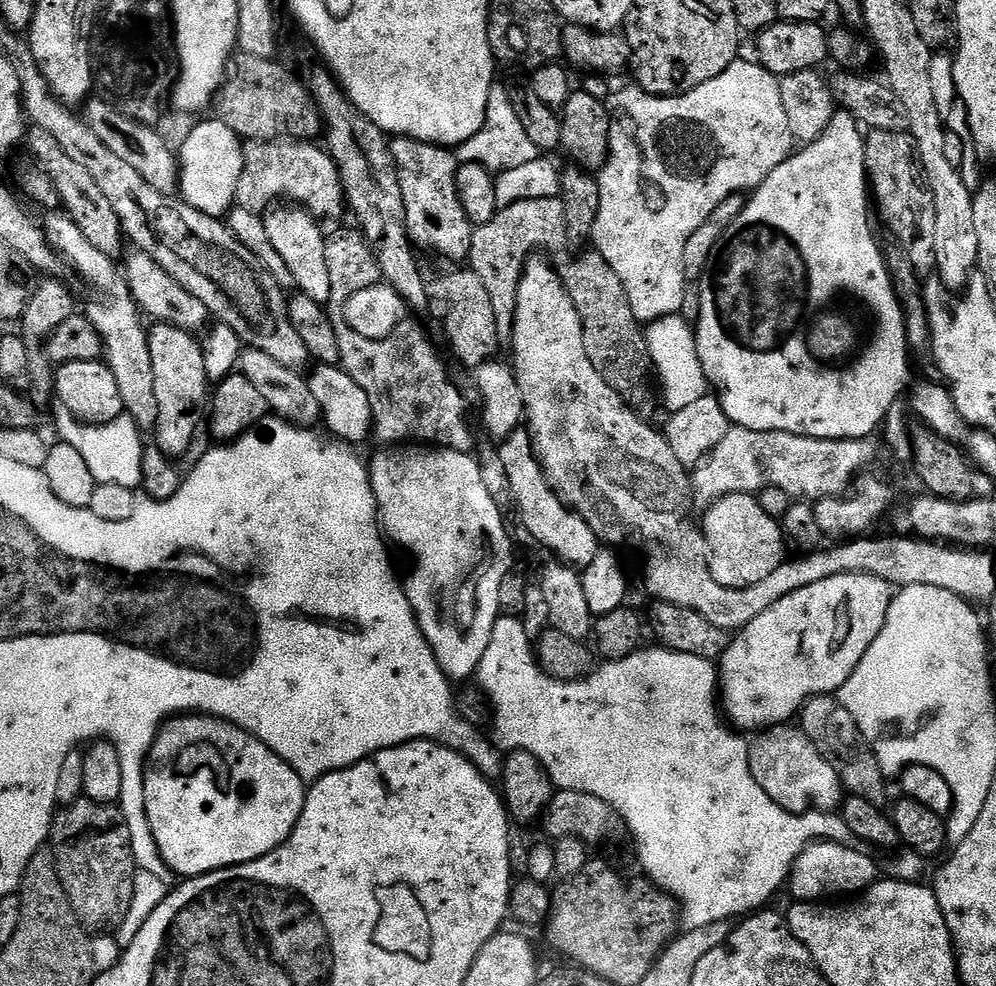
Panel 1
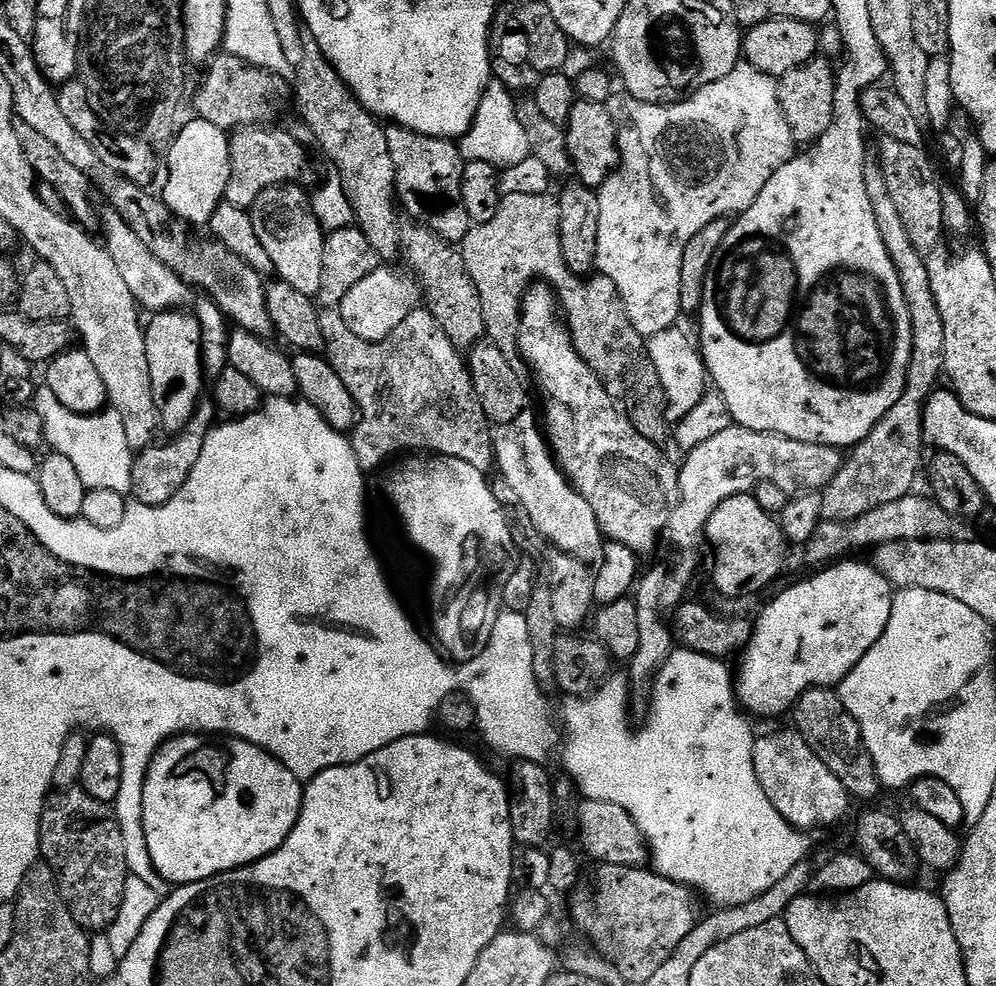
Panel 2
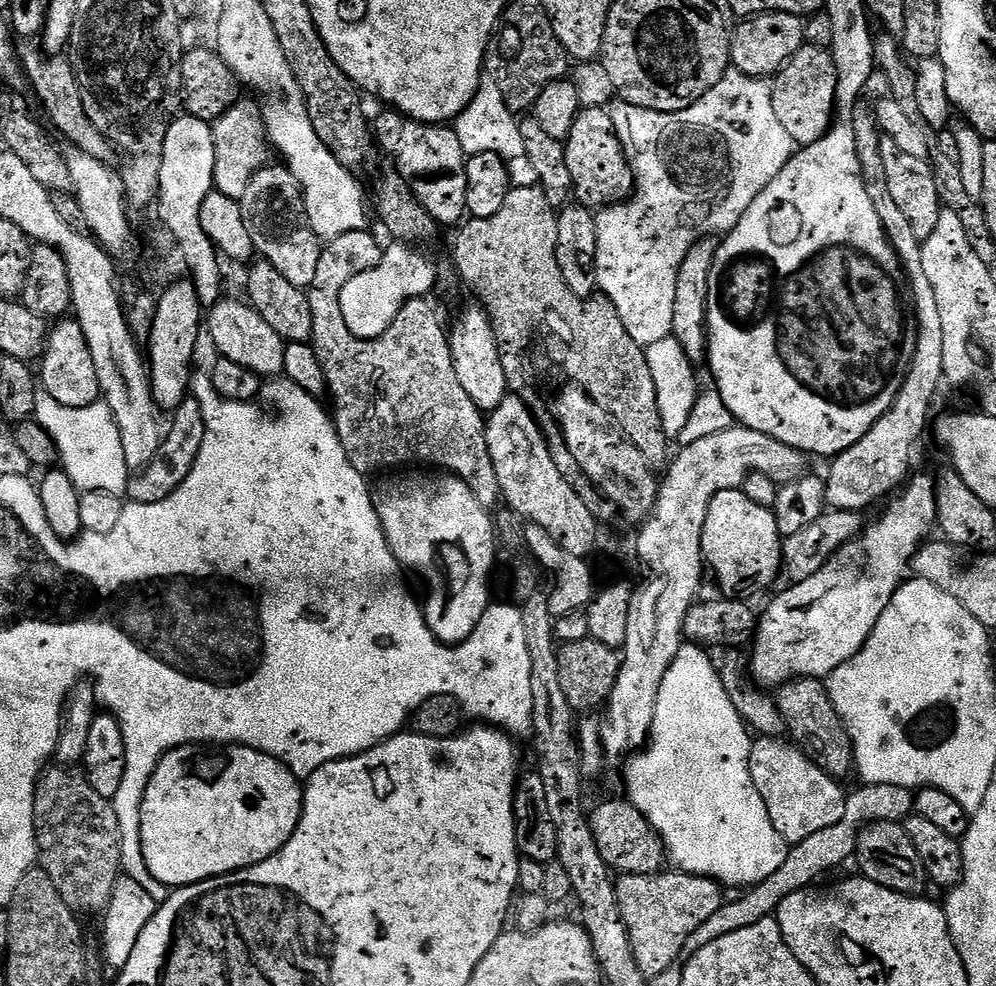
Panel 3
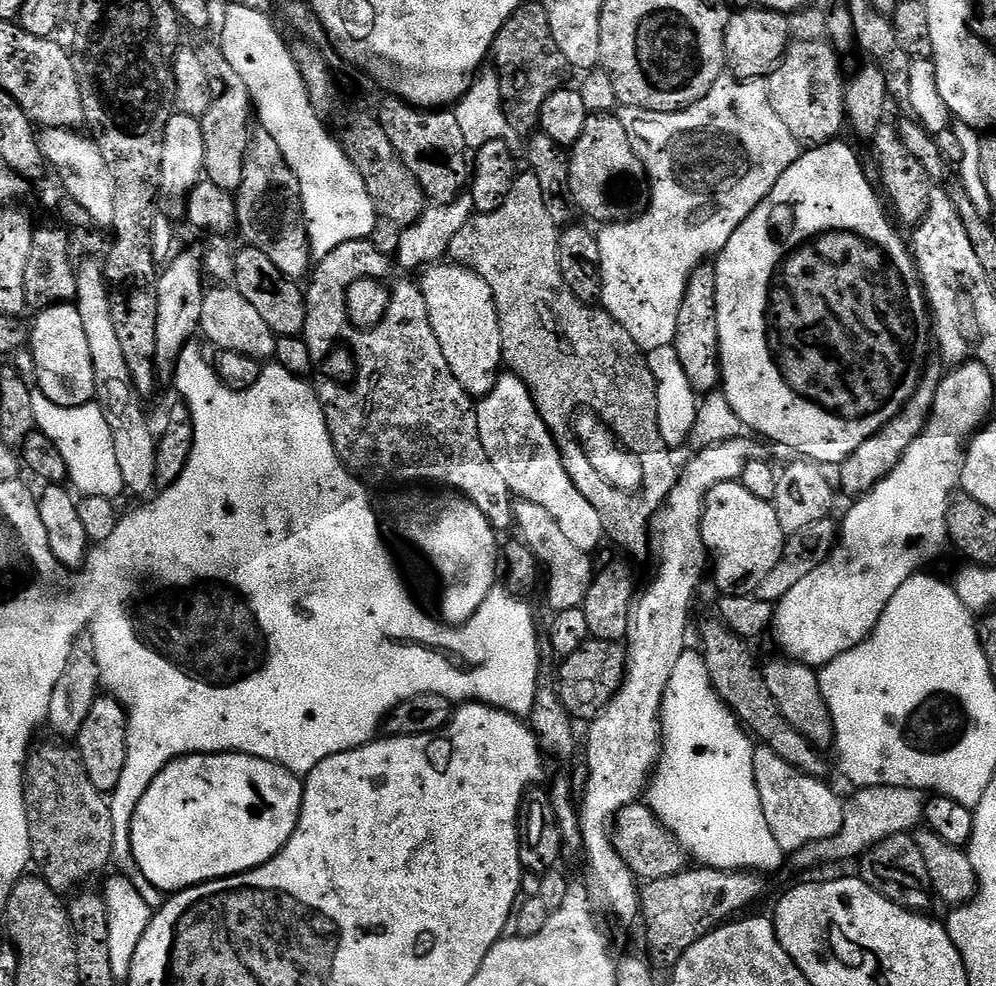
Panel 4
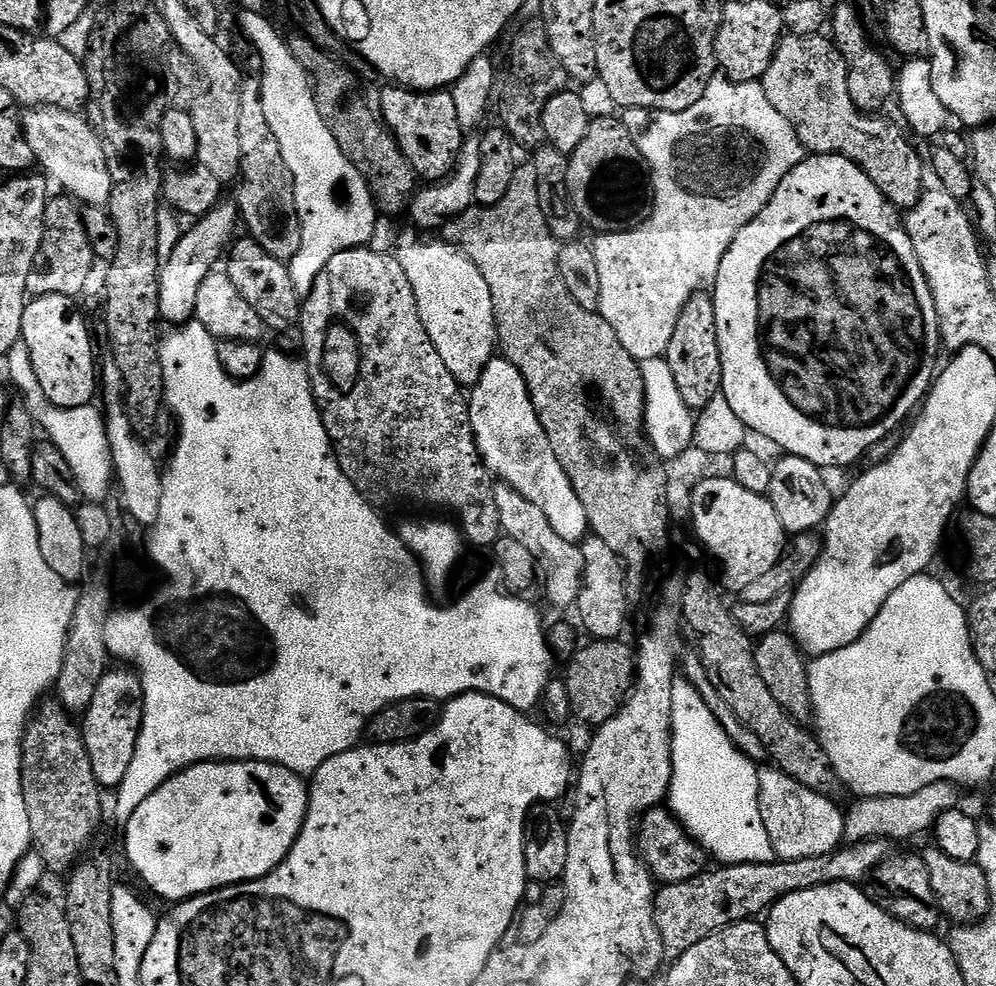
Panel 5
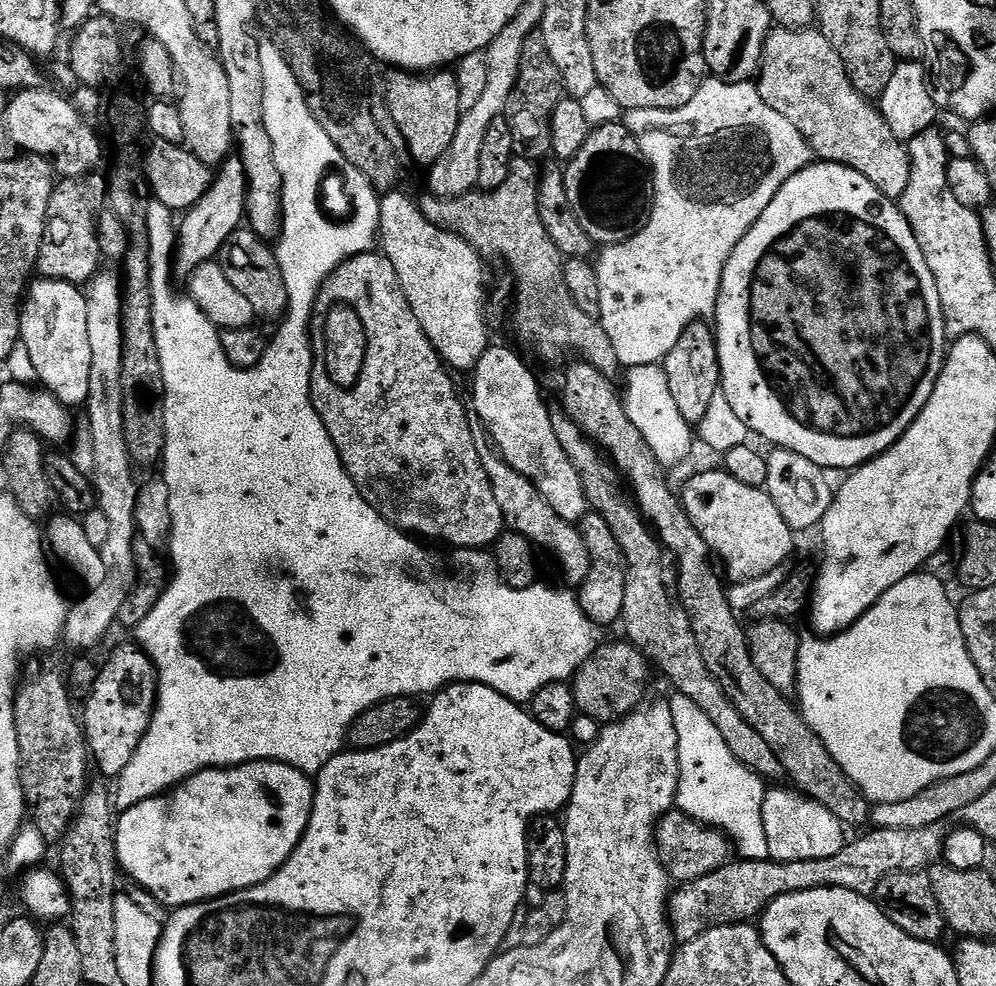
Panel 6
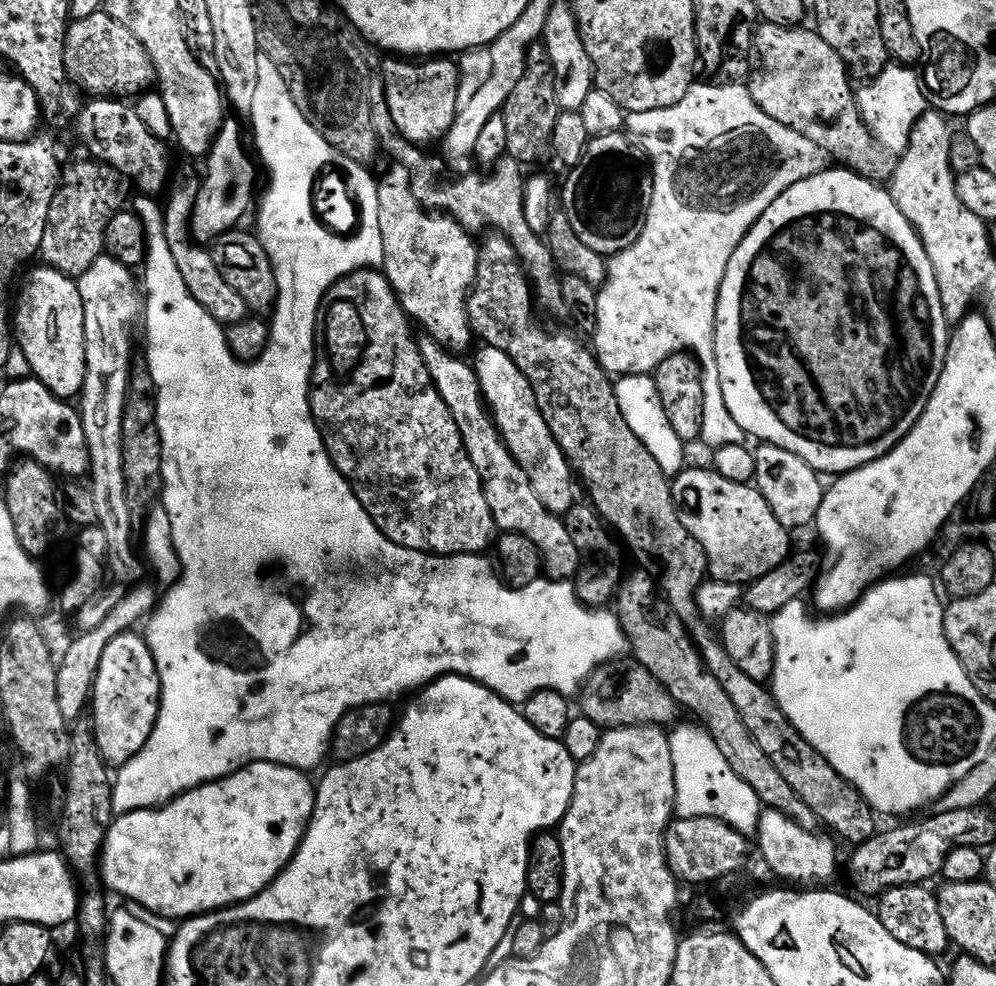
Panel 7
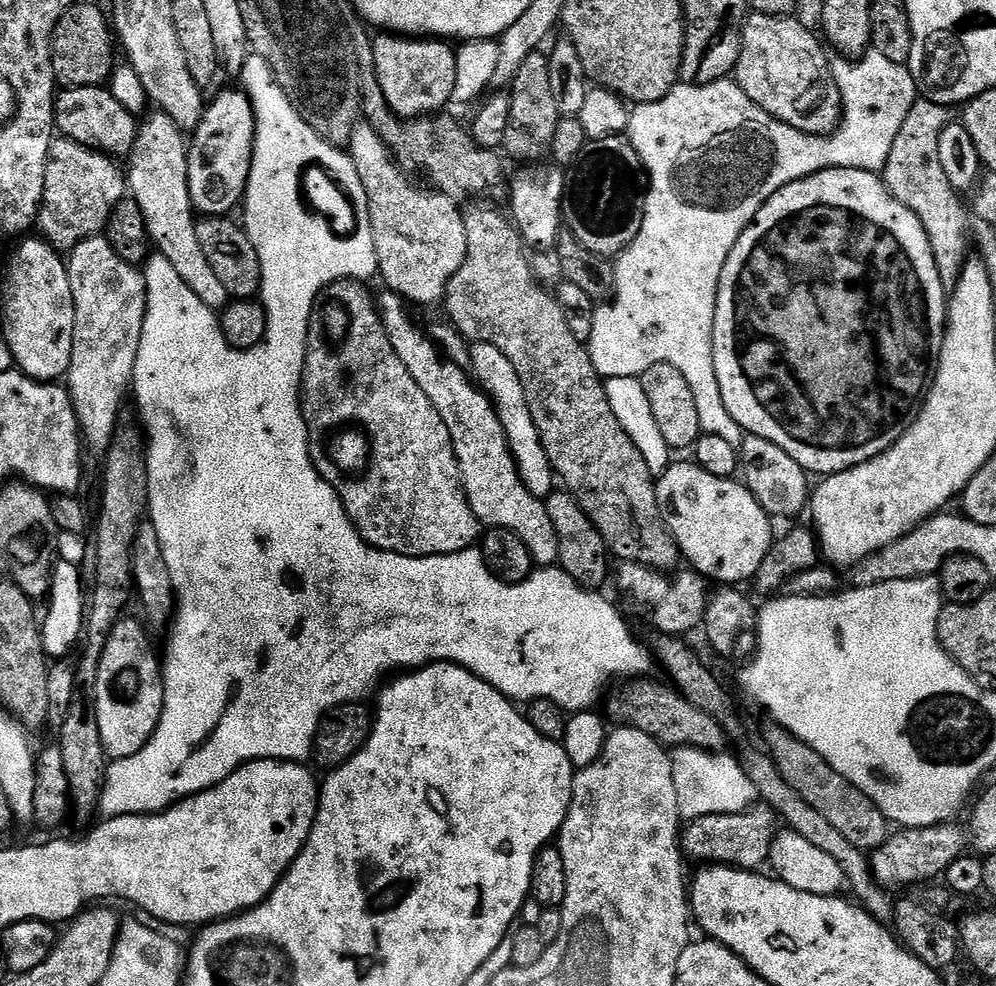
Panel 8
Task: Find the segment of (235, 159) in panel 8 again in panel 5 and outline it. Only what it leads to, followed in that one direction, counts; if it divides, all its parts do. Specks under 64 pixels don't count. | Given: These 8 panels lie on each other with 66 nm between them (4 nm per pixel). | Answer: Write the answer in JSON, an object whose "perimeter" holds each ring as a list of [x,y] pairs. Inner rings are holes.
{"perimeter":[[[221,202],[216,207],[211,208],[205,216],[199,217],[193,224],[196,225],[173,246],[172,253],[169,256],[167,253],[166,259],[160,266],[160,318],[165,325],[172,324],[168,326],[183,326],[195,317],[199,287],[202,286],[203,280],[219,265],[216,263],[219,260],[221,263],[226,249],[233,243],[234,235],[232,236],[232,231],[235,230],[236,224],[238,228],[237,205],[235,203]]]}

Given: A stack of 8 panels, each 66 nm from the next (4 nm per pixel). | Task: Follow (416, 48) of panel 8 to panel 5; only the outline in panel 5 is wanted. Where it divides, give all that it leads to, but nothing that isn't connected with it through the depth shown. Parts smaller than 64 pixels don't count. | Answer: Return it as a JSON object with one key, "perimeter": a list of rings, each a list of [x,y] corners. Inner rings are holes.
{"perimeter":[[[384,86],[380,92],[378,115],[392,133],[402,154],[410,162],[417,177],[424,182],[444,179],[456,167],[456,153],[466,139],[466,131],[458,122],[457,107],[451,91],[413,92],[410,88]]]}

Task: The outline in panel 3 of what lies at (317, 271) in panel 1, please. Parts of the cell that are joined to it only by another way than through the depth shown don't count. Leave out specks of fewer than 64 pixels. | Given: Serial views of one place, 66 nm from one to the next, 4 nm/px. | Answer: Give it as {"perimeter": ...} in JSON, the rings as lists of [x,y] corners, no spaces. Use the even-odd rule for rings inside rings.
{"perimeter":[[[269,163],[258,169],[254,178],[250,178],[250,186],[239,201],[242,219],[246,222],[246,230],[250,230],[253,249],[272,263],[274,270],[278,270],[283,278],[307,290],[311,288],[314,274],[318,271],[322,241],[314,234],[308,221],[304,191],[298,178],[294,178],[291,168],[280,164]]]}

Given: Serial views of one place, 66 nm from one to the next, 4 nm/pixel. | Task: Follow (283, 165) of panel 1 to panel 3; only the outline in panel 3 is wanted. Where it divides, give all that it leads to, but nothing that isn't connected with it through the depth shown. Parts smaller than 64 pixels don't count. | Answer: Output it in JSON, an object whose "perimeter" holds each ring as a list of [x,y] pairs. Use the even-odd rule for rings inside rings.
{"perimeter":[[[241,98],[234,107],[226,110],[211,125],[214,150],[217,162],[214,168],[215,191],[226,194],[226,198],[240,201],[250,186],[250,178],[254,178],[258,169],[269,163],[269,141],[262,119],[262,108],[259,103]]]}

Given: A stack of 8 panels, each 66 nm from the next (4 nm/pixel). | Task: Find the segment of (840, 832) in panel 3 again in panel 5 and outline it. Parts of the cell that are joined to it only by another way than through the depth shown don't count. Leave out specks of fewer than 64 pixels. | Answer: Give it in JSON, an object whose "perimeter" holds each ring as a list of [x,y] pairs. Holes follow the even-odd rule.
{"perimeter":[[[949,780],[934,782],[914,794],[869,796],[863,797],[845,813],[844,837],[847,843],[860,844],[866,840],[886,839],[912,840],[923,832],[931,833],[936,827],[938,818],[946,814],[946,810],[954,810],[961,807],[961,789],[951,784]]]}

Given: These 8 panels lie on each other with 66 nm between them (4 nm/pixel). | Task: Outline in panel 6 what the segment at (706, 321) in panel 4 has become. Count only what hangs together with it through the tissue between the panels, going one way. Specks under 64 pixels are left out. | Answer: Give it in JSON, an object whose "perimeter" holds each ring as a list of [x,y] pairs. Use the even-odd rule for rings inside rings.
{"perimeter":[[[697,322],[689,326],[678,338],[674,350],[662,362],[666,378],[669,380],[671,397],[688,425],[699,426],[706,418],[710,404],[720,386],[720,355],[716,349],[716,333],[707,323]]]}

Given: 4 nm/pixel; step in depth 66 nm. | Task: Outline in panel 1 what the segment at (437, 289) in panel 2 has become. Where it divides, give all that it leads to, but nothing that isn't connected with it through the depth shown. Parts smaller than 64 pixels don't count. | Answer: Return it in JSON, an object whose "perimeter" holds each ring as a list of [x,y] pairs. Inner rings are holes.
{"perimeter":[[[456,266],[453,272],[440,272],[437,276],[427,277],[425,288],[428,295],[427,315],[433,316],[436,320],[444,320],[444,332],[448,335],[448,344],[452,347],[452,352],[456,355],[456,360],[460,364],[465,364],[468,370],[475,370],[478,366],[489,363],[496,351],[502,348],[499,340],[498,328],[495,326],[492,303],[489,293],[485,289],[485,284],[476,273]]]}

